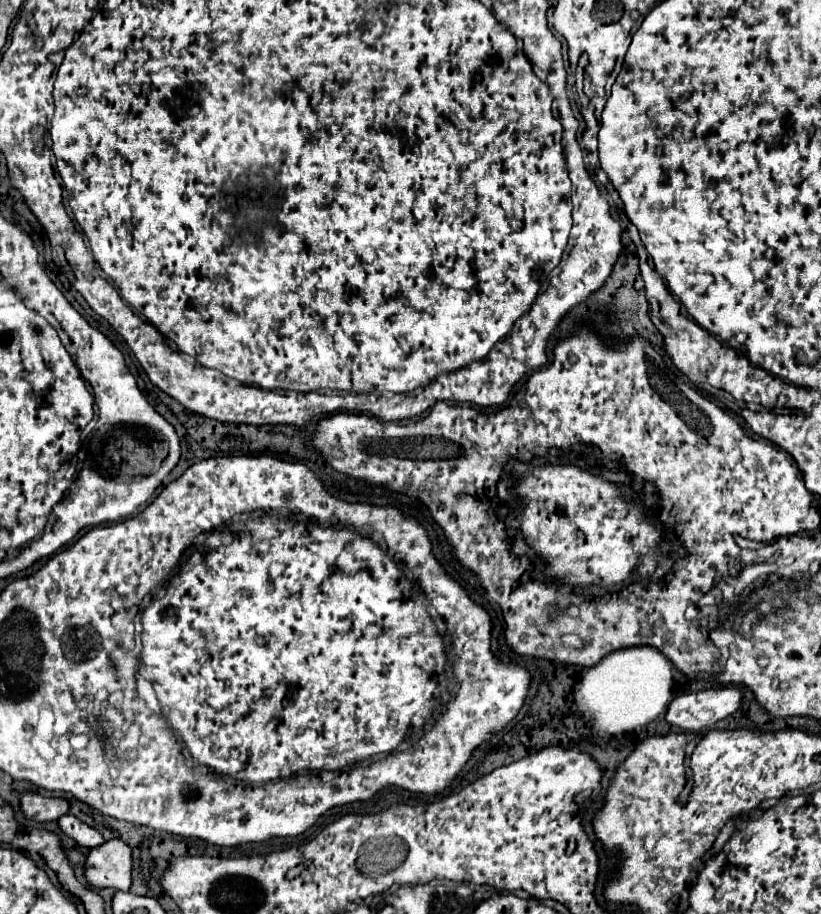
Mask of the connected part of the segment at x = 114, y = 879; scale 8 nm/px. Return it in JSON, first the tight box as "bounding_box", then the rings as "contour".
{"bounding_box":[86,839,132,891],"contour":[[[112,839],[94,847],[86,859],[86,879],[94,887],[128,891],[132,885],[132,849],[122,839]]]}

